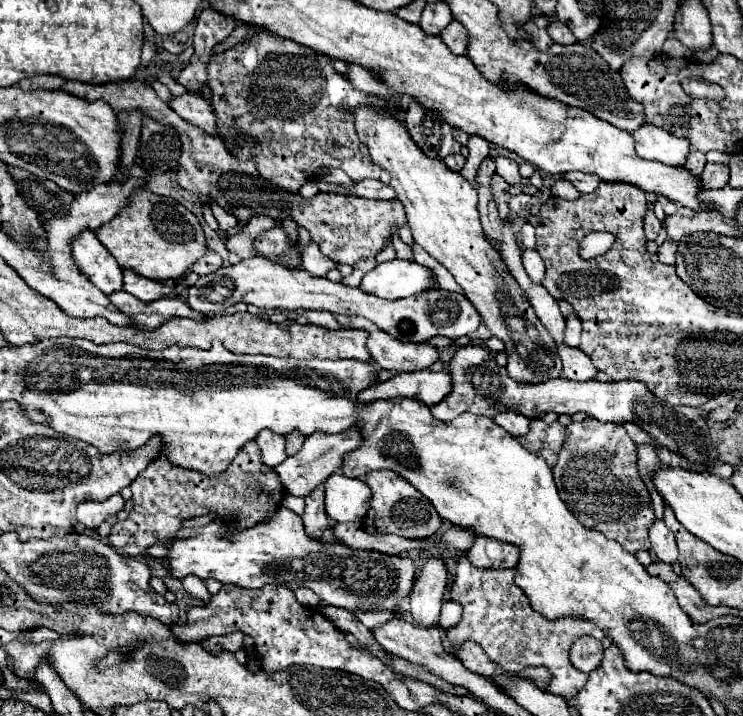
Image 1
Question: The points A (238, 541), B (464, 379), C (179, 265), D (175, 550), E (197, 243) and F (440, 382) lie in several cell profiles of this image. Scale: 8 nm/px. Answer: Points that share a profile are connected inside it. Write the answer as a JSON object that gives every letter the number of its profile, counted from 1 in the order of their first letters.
{"A":1,"B":2,"C":3,"D":1,"E":3,"F":4}

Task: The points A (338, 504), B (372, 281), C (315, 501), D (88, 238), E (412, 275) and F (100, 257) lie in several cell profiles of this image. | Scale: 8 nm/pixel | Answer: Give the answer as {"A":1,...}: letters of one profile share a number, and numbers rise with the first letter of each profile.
{"A":1,"B":2,"C":3,"D":4,"E":2,"F":4}

